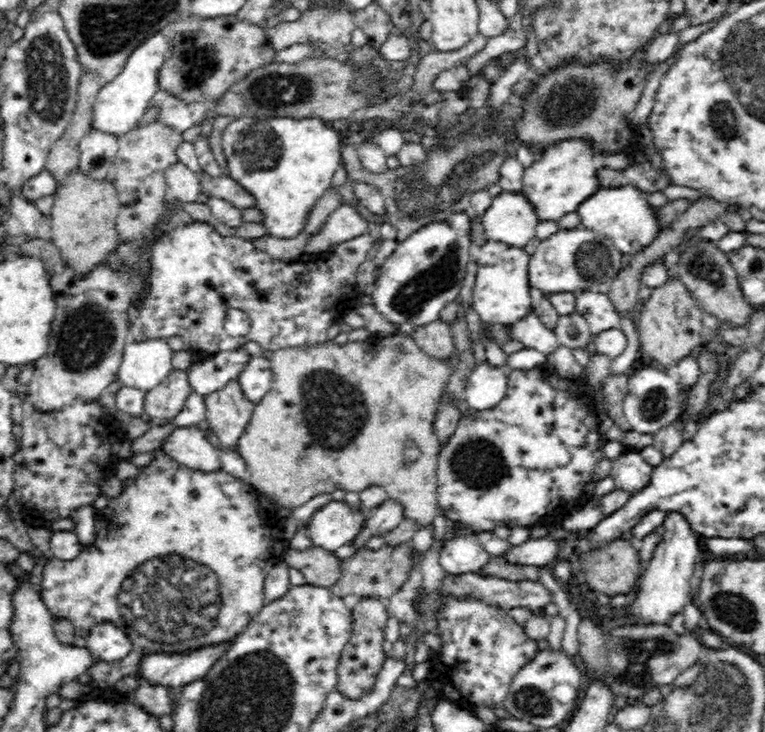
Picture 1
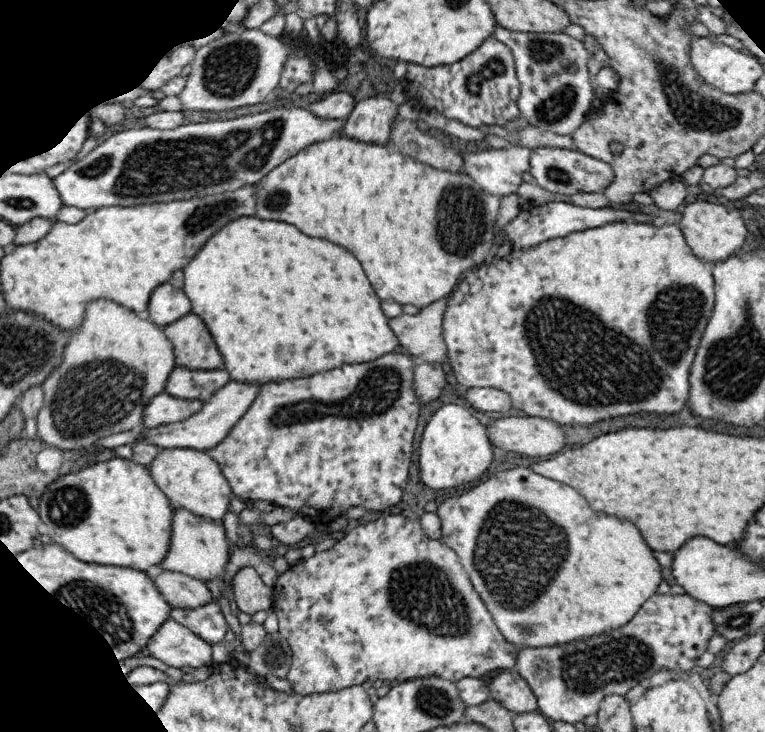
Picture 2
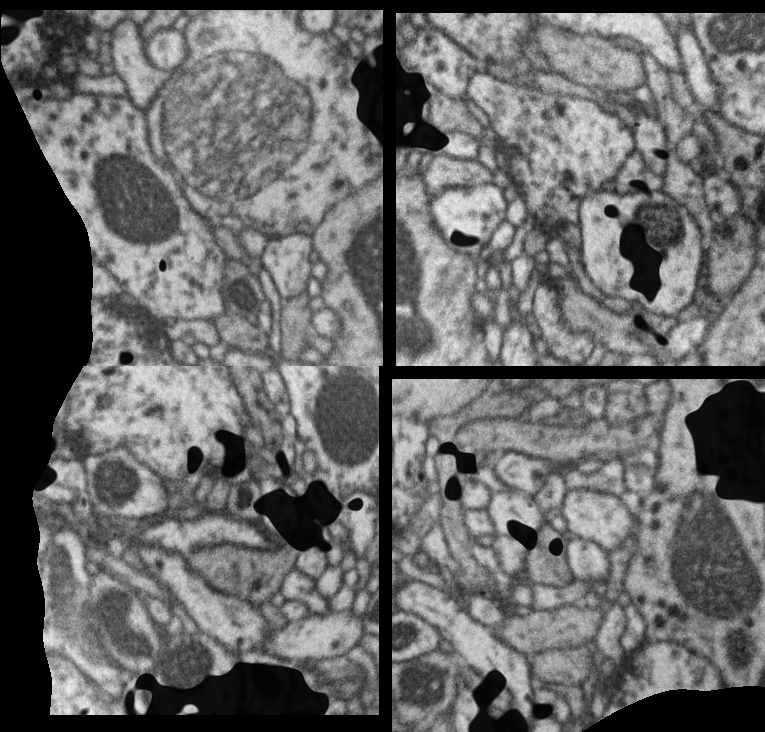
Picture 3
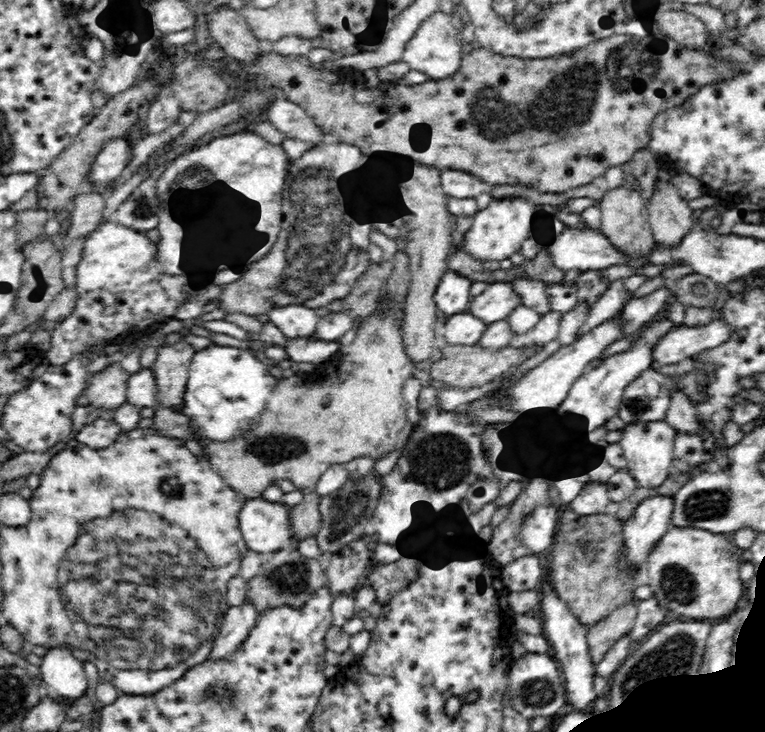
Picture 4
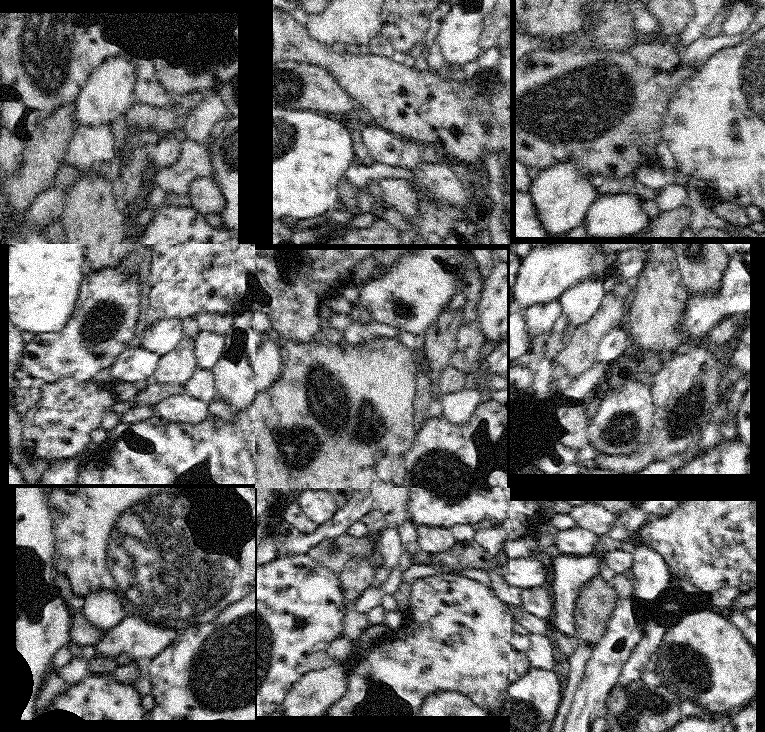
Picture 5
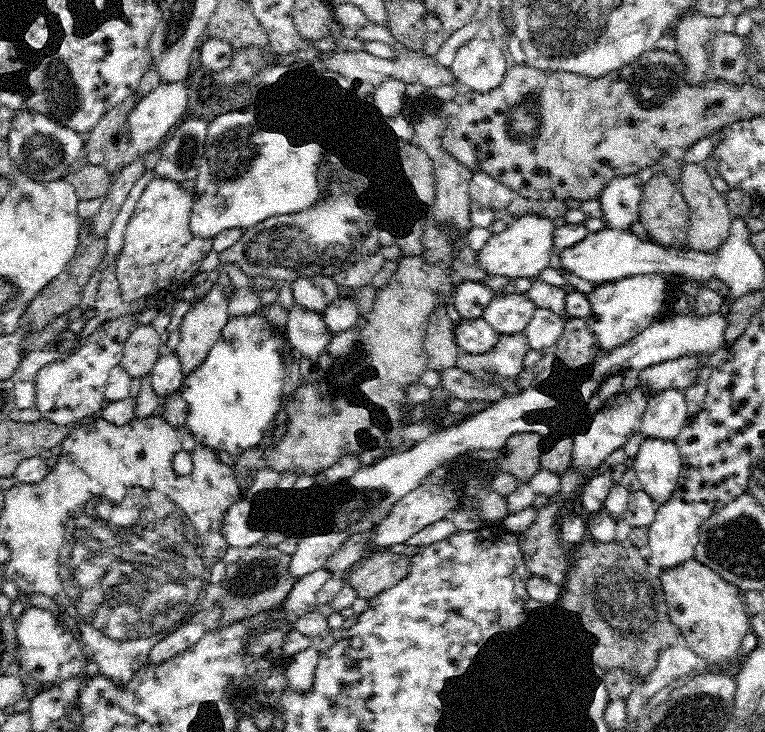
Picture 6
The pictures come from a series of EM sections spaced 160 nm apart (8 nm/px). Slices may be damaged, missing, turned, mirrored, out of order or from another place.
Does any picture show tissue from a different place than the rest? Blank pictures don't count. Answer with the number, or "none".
2

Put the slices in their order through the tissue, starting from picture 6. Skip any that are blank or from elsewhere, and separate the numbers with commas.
6, 4, 3, 5, 1

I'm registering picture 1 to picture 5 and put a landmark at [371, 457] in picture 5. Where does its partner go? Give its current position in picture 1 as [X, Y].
[390, 442]

